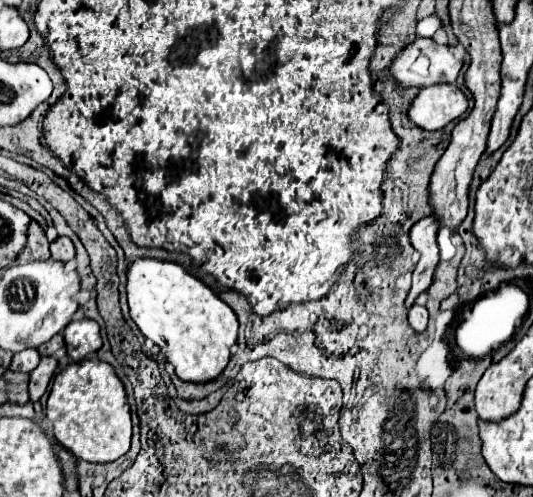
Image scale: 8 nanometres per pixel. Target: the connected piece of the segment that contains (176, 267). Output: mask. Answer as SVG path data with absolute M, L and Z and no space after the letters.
M138 258L128 266L128 306L130 316L140 332L160 346L166 360L176 368L176 376L184 382L204 384L218 378L230 362L232 346L238 344L238 318L234 310L222 302L204 282L190 276L180 264L160 262L152 258Z

